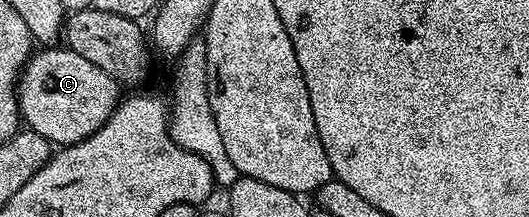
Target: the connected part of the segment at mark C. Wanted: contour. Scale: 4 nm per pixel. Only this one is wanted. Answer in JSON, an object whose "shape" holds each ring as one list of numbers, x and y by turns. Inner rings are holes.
{"shape":[[44,47,29,57,28,64,20,75,18,96,23,124,45,137,53,146,63,147,94,135,94,131,104,126,106,119,110,119,122,100,122,89,116,80,102,71,102,67,94,67,94,63,90,63,90,59,82,59,78,51,67,47,56,48,60,47]]}

